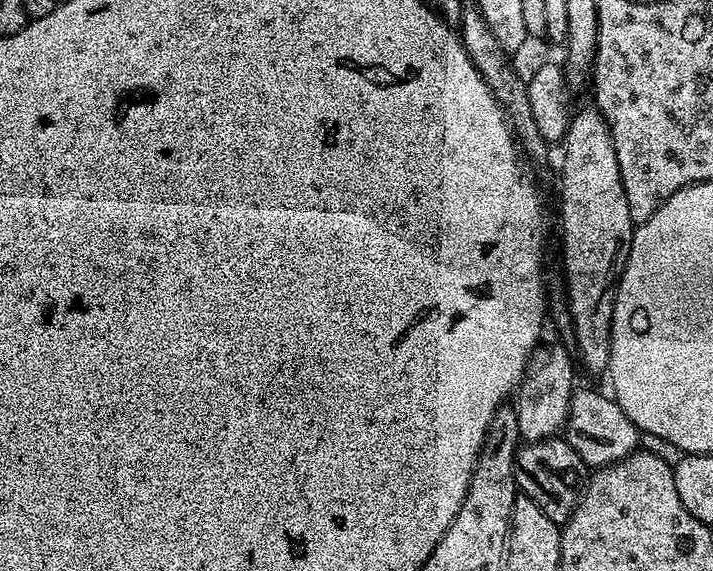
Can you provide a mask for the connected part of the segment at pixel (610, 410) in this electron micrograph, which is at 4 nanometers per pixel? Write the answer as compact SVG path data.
M577 387L569 402L566 439L578 458L582 458L584 465L599 470L637 451L639 444L636 443L642 439L642 433L634 426L634 422L630 422L630 418L626 418L611 395L603 396L600 392Z

